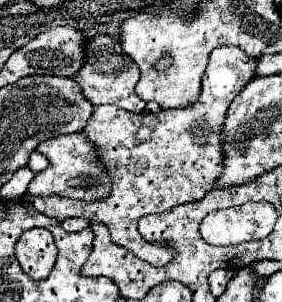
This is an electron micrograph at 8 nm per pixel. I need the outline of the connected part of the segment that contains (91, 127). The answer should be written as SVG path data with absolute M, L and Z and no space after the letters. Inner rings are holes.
M224 45L210 53L206 73L202 77L202 95L188 109L170 109L156 114L130 113L116 105L98 105L82 129L84 137L94 143L100 163L112 177L112 191L102 201L78 201L66 197L34 197L24 195L36 211L56 221L66 217L86 217L90 221L102 221L112 239L133 252L138 258L162 267L174 259L174 249L166 243L146 242L138 238L136 223L142 215L162 213L176 205L202 199L214 179L222 171L220 129L224 123L230 101L252 79L258 61L242 53L236 45ZM210 123L218 125L218 131L210 131Z

